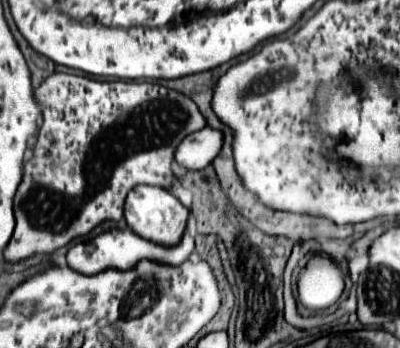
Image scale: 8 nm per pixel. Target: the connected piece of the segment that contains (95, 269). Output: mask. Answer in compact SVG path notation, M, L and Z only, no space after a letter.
M113 228L109 232L103 232L99 234L97 238L93 238L89 244L75 244L69 248L67 252L67 264L69 268L73 268L75 272L81 272L85 276L95 276L95 274L101 274L109 268L117 268L121 272L125 270L133 270L135 264L139 264L141 260L151 260L151 262L159 262L159 264L167 264L167 266L181 266L193 252L193 238L189 234L183 236L183 240L173 246L173 248L165 248L165 246L159 246L159 244L153 244L149 240L143 240L141 236L137 236L135 232L131 230L119 230L119 228Z

